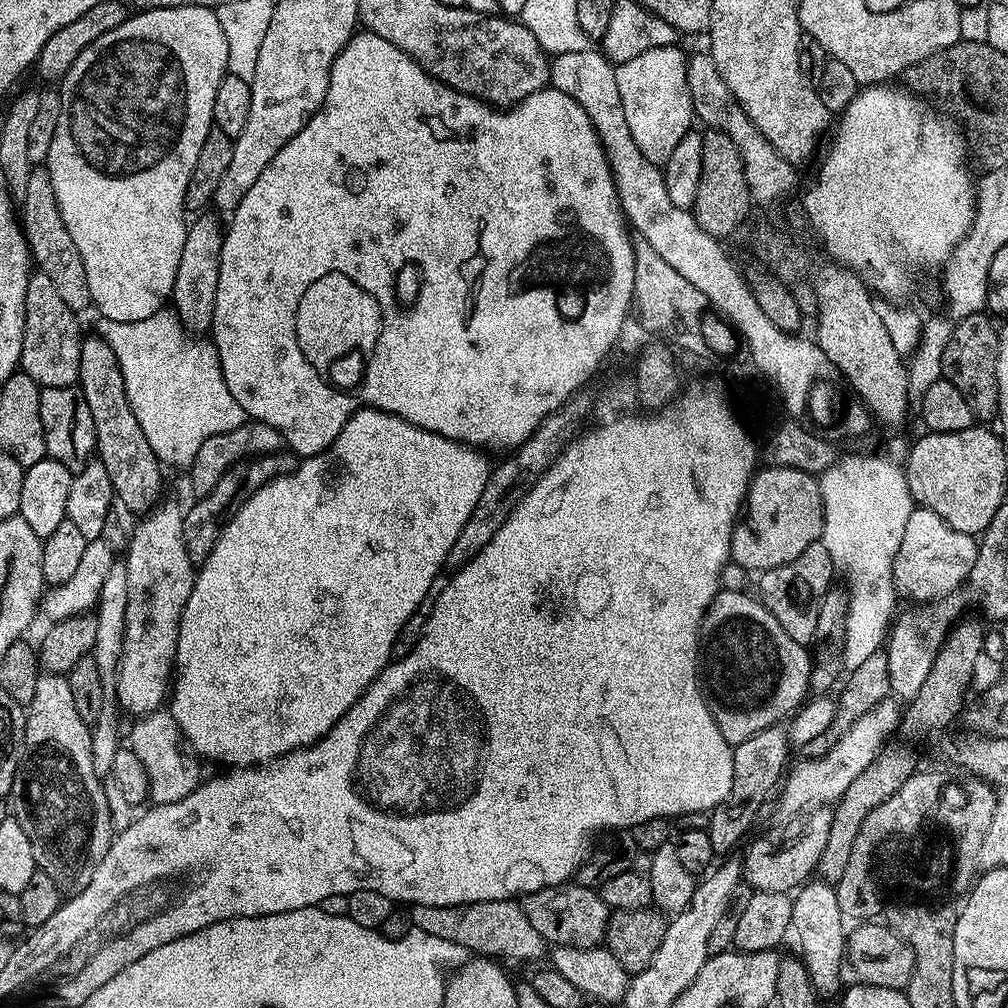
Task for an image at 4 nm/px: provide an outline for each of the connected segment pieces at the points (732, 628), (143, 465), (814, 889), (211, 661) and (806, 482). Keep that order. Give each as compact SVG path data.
M721 590L700 627L698 672L710 714L722 730L722 738L735 746L758 730L787 721L805 703L812 658L809 649L794 642L755 595Z
M99 334L85 335L80 345L78 387L94 418L98 463L106 466L106 474L110 474L115 499L135 514L147 514L162 500L160 491L164 488L164 476L160 473L160 459L150 450L150 442L146 442L146 434L142 434L142 426L138 426L138 418L134 418L134 410L130 410L126 382L122 382L122 370L118 358L114 358L114 350L110 350Z
M812 878L792 896L794 936L796 932L797 938L800 939L799 955L804 961L817 993L841 991L840 967L845 967L846 964L844 924L846 925L846 918L838 906L838 894L833 885L819 878Z
M361 406L348 417L346 426L342 426L330 447L316 456L303 457L293 472L269 480L237 507L218 542L214 542L214 550L210 550L203 564L199 565L178 630L170 711L178 722L187 747L197 757L238 768L269 764L288 752L311 748L344 717L354 702L358 702L374 678L378 678L380 671L393 659L396 639L411 616L421 611L420 603L429 599L436 575L442 571L450 548L458 541L462 528L474 512L490 471L490 463L480 452L483 451L479 447L460 444L457 440L416 428L401 416Z
M761 467L753 475L742 519L732 535L731 563L741 564L753 574L794 562L806 546L817 543L824 534L824 506L819 479L813 473L797 468L767 467Z

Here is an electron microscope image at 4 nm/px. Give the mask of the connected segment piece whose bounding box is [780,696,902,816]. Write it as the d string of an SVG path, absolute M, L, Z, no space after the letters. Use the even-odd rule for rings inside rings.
M892 696L874 706L858 718L850 730L842 734L842 738L827 751L825 756L801 759L789 769L783 781L780 795L780 810L785 816L799 815L810 807L832 804L839 800L858 775L870 766L887 743L886 738L897 728L902 720L902 708L899 701Z

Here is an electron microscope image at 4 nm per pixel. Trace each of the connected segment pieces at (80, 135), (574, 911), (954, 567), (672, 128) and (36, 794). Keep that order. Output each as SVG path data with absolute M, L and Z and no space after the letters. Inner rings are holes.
M178 6L166 10L140 10L129 15L122 26L114 26L114 30L102 34L102 38L94 38L94 42L90 42L90 46L86 46L86 50L74 58L74 66L70 66L63 80L59 81L60 113L58 126L54 126L54 142L50 142L46 167L50 182L54 182L54 198L58 198L58 210L62 210L62 222L66 222L66 230L70 230L74 246L78 246L78 254L82 254L92 304L100 307L99 315L103 319L142 322L142 318L150 318L150 314L161 311L169 303L189 229L186 220L184 224L186 186L190 182L190 174L194 174L194 162L198 162L202 142L206 142L206 134L214 126L214 94L218 94L218 82L222 82L227 72L226 34L222 34L222 26L218 26L215 11L202 6Z
M575 882L529 892L523 897L522 907L526 918L530 918L530 926L534 926L534 930L538 930L544 941L552 946L569 944L575 948L595 948L603 941L608 929L608 903L601 898L597 889Z
M913 507L910 518L906 518L902 546L898 546L898 554L894 558L892 577L896 583L896 591L903 599L905 596L908 600L920 600L916 602L931 602L948 595L949 592L957 591L967 581L979 553L977 537L962 534L962 530L954 530L954 526L947 524L934 510Z
M658 46L630 58L630 62L615 65L619 97L622 98L631 137L650 162L663 166L674 151L674 146L693 127L694 113L688 85L689 53L680 46Z
M44 672L41 674L38 678L38 687L34 690L34 703L27 709L24 718L22 755L20 757L20 767L16 769L16 780L12 784L10 808L14 813L14 817L26 832L27 837L30 838L30 850L34 850L34 862L37 869L50 874L50 878L54 878L56 885L68 894L81 892L86 890L86 886L90 886L90 878L94 878L94 870L96 865L100 863L100 857L108 853L114 839L110 806L108 805L109 793L104 792L105 785L94 774L93 759L91 757L91 738L89 724L78 715L78 710L74 706L74 697L72 697L70 691L70 682L67 675L59 672Z

